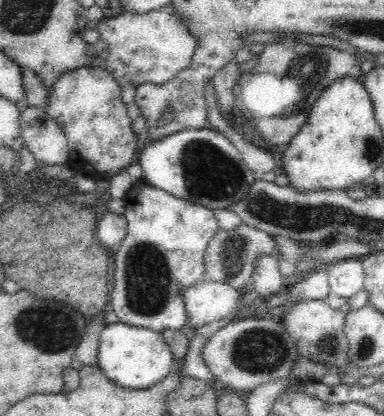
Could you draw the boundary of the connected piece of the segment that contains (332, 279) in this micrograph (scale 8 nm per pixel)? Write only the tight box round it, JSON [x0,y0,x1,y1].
[325,258,365,300]

